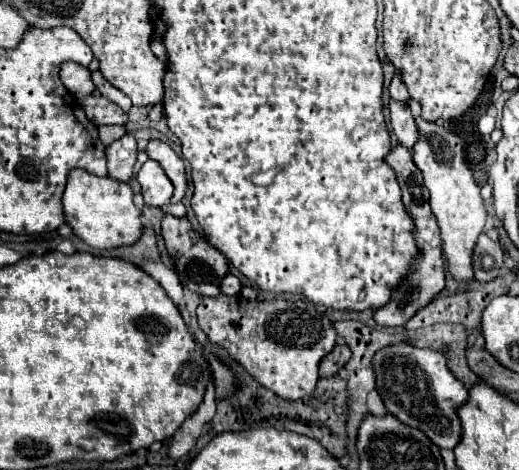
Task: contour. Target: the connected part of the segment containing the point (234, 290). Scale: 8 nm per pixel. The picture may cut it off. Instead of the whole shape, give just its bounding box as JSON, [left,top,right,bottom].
[220,274,242,296]

